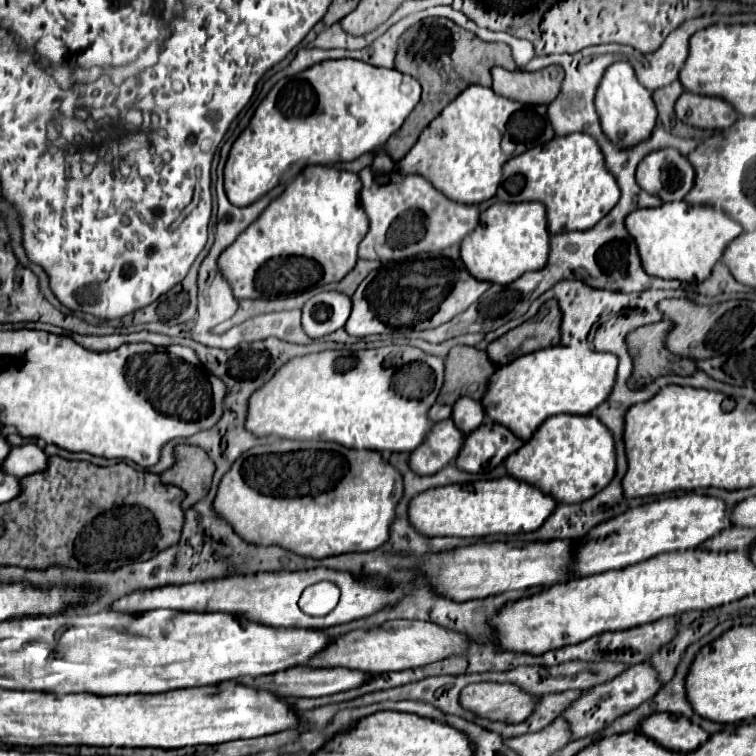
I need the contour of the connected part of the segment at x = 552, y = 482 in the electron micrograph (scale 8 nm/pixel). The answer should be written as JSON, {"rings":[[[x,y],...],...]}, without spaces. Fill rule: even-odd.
{"rings":[[[558,414],[546,418],[540,424],[540,430],[536,430],[536,434],[532,434],[532,438],[516,450],[516,454],[504,458],[504,468],[508,476],[540,488],[558,504],[584,502],[598,494],[614,478],[614,440],[608,428],[592,414]]]}

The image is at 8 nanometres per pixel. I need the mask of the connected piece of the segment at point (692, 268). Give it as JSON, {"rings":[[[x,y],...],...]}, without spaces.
{"rings":[[[684,200],[666,202],[658,208],[640,208],[628,214],[624,220],[626,230],[632,234],[640,262],[650,276],[680,280],[680,282],[704,282],[714,264],[722,258],[724,248],[736,236],[742,234],[742,226],[722,210],[710,206],[690,206]]]}

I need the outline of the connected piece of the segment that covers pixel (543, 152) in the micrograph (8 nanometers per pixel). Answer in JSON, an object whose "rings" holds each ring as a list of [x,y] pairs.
{"rings":[[[574,132],[568,136],[552,138],[552,142],[546,142],[542,146],[534,146],[532,150],[512,156],[502,170],[502,182],[500,190],[496,192],[496,198],[502,202],[542,202],[548,212],[548,232],[570,232],[570,230],[588,230],[596,226],[618,202],[620,188],[616,184],[616,178],[606,170],[604,156],[600,154],[600,148],[596,146],[596,140],[588,134]]]}

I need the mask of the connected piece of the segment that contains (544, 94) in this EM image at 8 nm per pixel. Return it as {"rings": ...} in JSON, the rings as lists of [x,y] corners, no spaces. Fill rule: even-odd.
{"rings":[[[548,66],[538,72],[492,68],[492,90],[508,100],[524,104],[550,104],[558,96],[562,80],[564,70],[560,66]]]}

